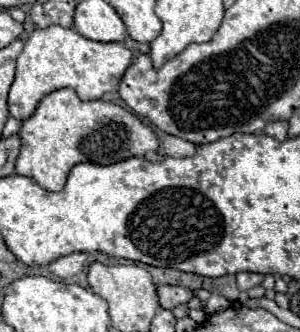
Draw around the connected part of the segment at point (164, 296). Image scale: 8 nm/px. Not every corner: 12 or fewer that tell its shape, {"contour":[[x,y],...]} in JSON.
{"contour":[[183,286],[157,288],[159,304],[175,308],[189,302],[195,294]]}

